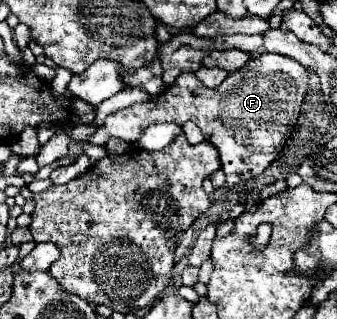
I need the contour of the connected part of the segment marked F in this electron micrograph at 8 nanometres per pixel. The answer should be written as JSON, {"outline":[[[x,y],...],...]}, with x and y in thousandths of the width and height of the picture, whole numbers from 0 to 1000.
{"outline":[[[825,166],[766,172],[736,197],[736,210],[682,229],[647,279],[617,279],[611,266],[599,266],[599,254],[588,254],[576,229],[540,229],[522,260],[469,304],[469,317],[404,323],[380,342],[326,354],[315,367],[315,386],[273,423],[261,423],[261,436],[208,436],[196,492],[231,492],[243,480],[243,455],[309,461],[326,429],[398,448],[415,429],[421,404],[451,386],[510,379],[540,392],[564,373],[599,404],[611,442],[623,442],[647,467],[659,536],[671,542],[671,574],[700,580],[772,549],[837,473],[878,392],[908,273],[914,216],[866,179],[837,179]]]}

